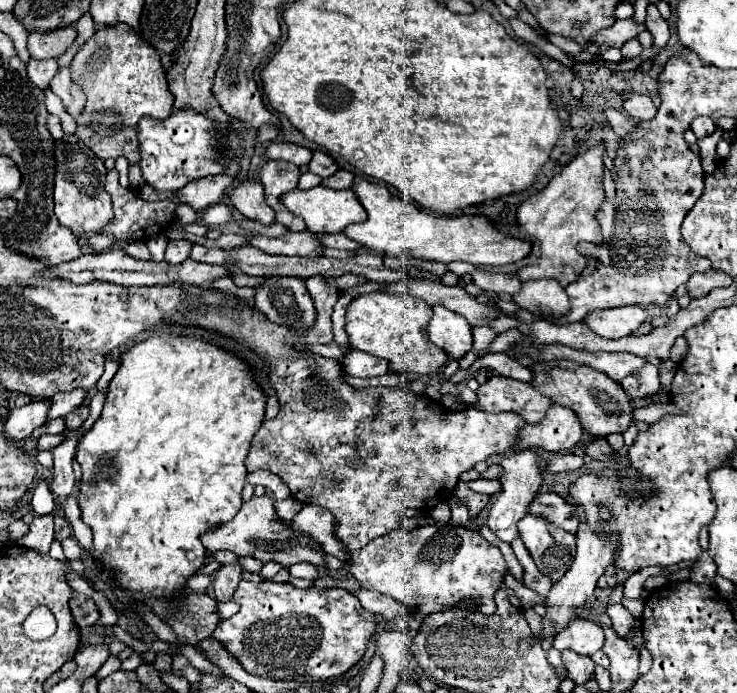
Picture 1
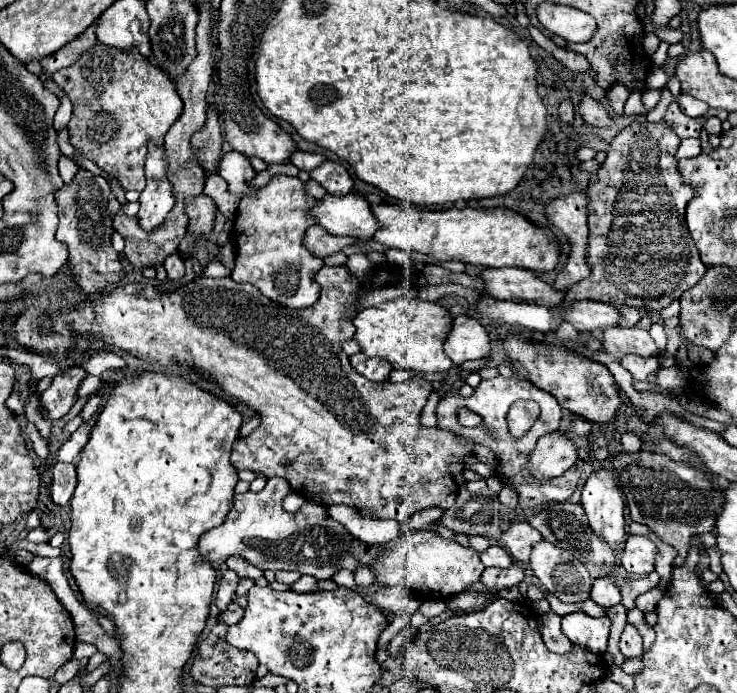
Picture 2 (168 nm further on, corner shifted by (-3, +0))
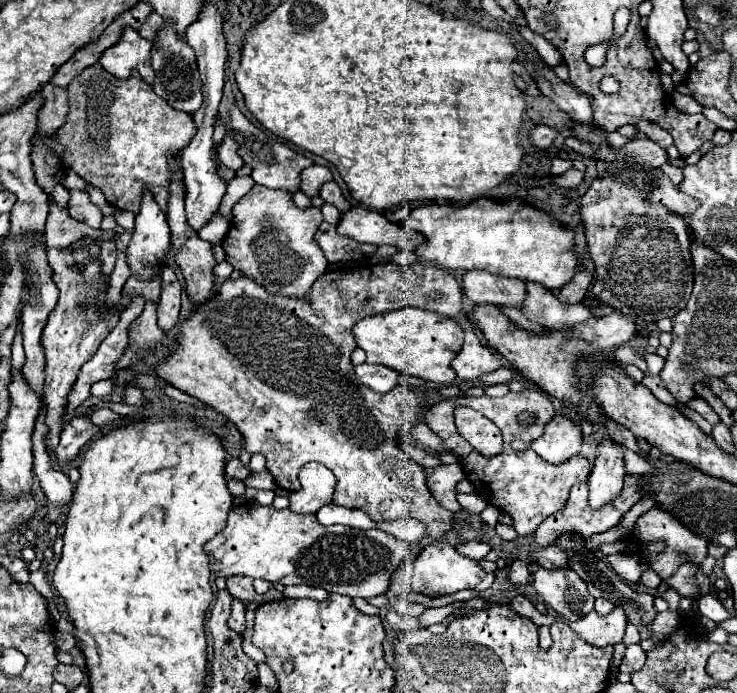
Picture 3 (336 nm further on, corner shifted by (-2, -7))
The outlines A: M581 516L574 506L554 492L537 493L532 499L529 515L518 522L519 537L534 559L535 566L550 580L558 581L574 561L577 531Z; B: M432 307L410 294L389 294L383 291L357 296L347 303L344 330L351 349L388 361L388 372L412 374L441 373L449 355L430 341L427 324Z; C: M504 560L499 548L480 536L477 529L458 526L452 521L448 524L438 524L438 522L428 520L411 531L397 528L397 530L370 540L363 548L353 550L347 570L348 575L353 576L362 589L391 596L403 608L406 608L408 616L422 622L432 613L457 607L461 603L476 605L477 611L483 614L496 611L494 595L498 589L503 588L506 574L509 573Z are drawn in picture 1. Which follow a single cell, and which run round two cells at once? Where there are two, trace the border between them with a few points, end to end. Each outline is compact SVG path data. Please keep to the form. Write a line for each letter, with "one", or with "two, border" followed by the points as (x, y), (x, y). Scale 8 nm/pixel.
A: two, border (529, 515), (544, 514), (559, 527), (576, 533)
B: one
C: one

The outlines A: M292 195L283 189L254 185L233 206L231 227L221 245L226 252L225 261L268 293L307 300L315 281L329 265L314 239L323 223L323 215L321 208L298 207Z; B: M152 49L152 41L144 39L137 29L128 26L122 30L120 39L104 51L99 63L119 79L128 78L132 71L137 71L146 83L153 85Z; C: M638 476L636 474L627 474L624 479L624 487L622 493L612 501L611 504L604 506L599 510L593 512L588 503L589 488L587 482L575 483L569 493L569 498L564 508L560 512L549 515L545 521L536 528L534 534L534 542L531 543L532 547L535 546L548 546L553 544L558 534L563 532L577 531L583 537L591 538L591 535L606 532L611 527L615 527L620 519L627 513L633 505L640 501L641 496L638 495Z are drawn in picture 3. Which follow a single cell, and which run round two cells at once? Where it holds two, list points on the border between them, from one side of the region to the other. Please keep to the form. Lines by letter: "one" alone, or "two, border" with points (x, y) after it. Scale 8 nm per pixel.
A: one
B: one
C: one

